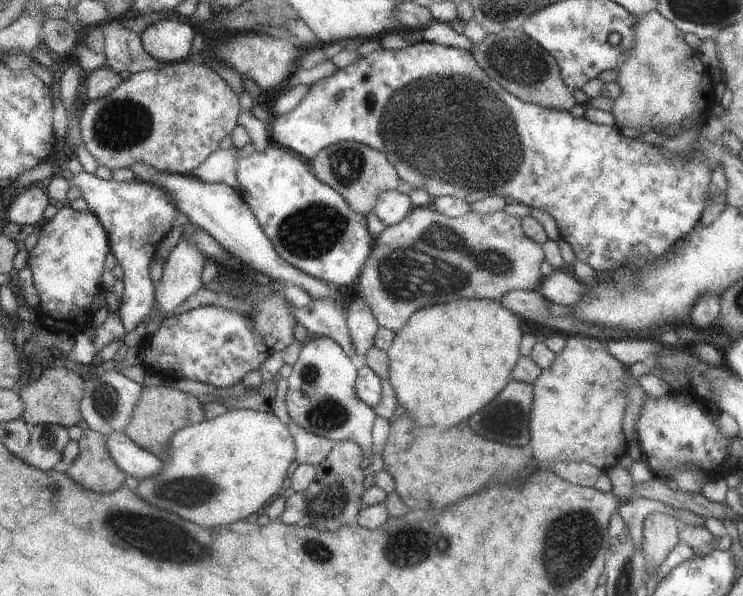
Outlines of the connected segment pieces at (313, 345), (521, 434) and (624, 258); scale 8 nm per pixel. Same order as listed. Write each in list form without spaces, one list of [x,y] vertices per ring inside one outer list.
[[[312,336],[304,342],[291,368],[284,397],[288,418],[303,430],[334,443],[342,440],[354,442],[361,447],[365,465],[369,465],[372,461],[370,430],[376,414],[356,397],[354,380],[358,370],[343,349],[329,337]]]
[[[509,379],[483,408],[467,419],[473,433],[490,441],[522,447],[528,442],[528,416],[532,401],[532,384]]]
[[[419,40],[411,46],[399,50],[377,48],[366,56],[360,56],[351,64],[337,68],[331,75],[314,81],[308,86],[307,93],[299,103],[288,112],[270,119],[271,140],[277,146],[288,149],[302,160],[310,160],[323,147],[339,141],[355,141],[382,152],[394,166],[397,176],[407,182],[412,189],[424,190],[431,198],[449,195],[469,204],[488,196],[504,196],[511,203],[521,207],[541,209],[551,218],[559,229],[561,238],[569,244],[576,260],[582,260],[596,271],[615,271],[620,267],[641,267],[651,263],[656,257],[666,253],[679,239],[683,238],[697,223],[701,212],[707,206],[710,178],[710,166],[701,155],[690,159],[683,156],[668,159],[664,157],[656,145],[639,139],[623,137],[617,129],[609,125],[598,125],[584,117],[571,116],[567,111],[540,107],[511,96],[507,91],[491,80],[475,62],[470,51],[441,46]]]

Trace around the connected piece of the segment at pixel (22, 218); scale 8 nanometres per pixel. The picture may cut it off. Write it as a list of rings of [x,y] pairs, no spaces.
[[[31,184],[9,203],[1,218],[4,222],[33,226],[43,223],[43,210],[51,203],[42,184]]]

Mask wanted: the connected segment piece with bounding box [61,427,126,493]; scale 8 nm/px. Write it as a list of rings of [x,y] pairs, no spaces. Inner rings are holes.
[[[84,427],[78,440],[78,455],[71,464],[61,467],[61,471],[80,487],[96,493],[117,490],[126,477],[109,456],[104,435]]]

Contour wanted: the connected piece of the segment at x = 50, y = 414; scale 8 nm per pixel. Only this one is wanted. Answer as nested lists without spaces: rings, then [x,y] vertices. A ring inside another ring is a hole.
[[[58,363],[49,365],[41,371],[35,380],[28,381],[19,390],[24,409],[20,418],[33,426],[42,424],[58,424],[62,427],[82,426],[82,418],[78,407],[84,391],[84,380],[77,374],[60,366]]]

